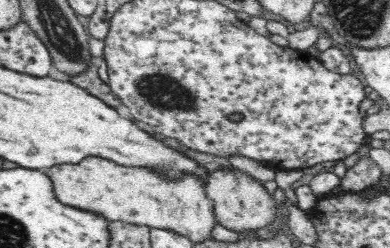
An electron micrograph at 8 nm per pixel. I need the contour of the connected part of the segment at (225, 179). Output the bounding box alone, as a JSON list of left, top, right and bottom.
[204,166,276,230]

